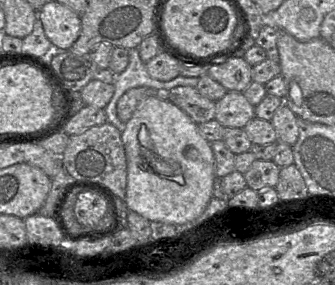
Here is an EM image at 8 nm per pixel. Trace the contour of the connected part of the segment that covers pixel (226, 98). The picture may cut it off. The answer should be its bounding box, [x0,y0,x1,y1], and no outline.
[215,91,255,128]

